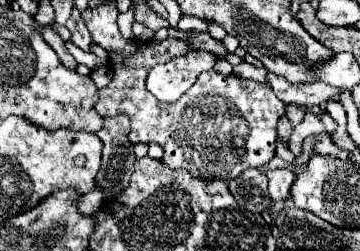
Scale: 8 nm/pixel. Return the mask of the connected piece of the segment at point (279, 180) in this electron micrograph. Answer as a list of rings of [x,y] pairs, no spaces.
[[[287,168],[281,170],[271,170],[267,172],[269,178],[269,196],[273,202],[283,202],[289,198],[289,188],[295,180],[295,174]]]

